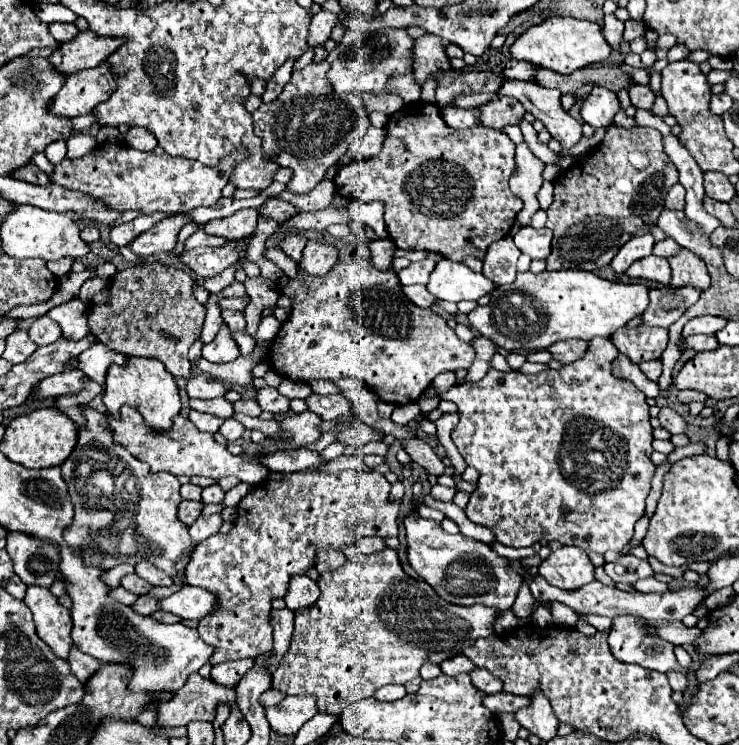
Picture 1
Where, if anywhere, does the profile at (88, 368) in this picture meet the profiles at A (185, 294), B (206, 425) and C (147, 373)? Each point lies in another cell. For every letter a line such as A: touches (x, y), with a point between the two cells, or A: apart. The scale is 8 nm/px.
A: touches (111, 349)
B: apart
C: touches (115, 365)

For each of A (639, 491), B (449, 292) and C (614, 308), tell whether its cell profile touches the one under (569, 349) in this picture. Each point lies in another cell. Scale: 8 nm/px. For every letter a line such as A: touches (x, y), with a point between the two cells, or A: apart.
A: touches (580, 357)
B: apart
C: touches (568, 339)

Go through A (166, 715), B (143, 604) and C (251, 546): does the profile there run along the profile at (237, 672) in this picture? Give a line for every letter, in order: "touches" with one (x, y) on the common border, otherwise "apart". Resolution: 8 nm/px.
A: touches (220, 683)
B: apart
C: touches (233, 660)

